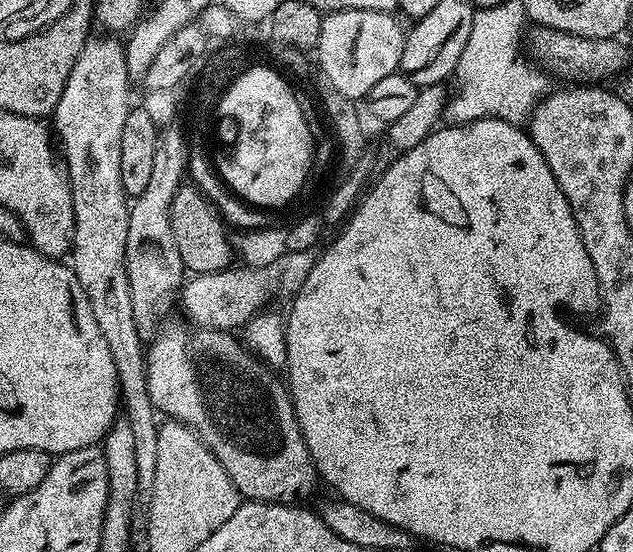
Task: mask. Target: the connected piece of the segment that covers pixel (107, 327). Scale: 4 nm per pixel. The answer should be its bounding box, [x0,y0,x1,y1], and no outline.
[54,37,158,497]

